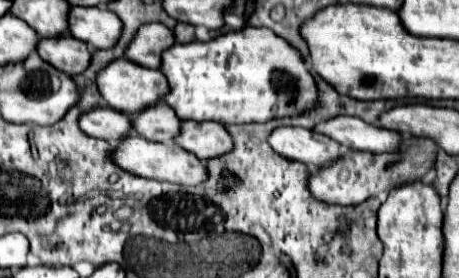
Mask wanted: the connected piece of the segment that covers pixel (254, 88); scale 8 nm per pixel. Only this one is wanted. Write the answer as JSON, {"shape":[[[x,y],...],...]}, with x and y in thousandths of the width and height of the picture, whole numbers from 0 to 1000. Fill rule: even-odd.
{"shape":[[[529,97],[525,112],[486,119],[451,155],[386,155],[355,191],[351,263],[364,277],[373,327],[359,371],[373,378],[394,435],[477,435],[508,442],[577,442],[608,421],[656,414],[686,385],[695,349],[691,306],[664,205],[590,104]],[[634,291],[643,335],[630,349],[599,299]]]}

